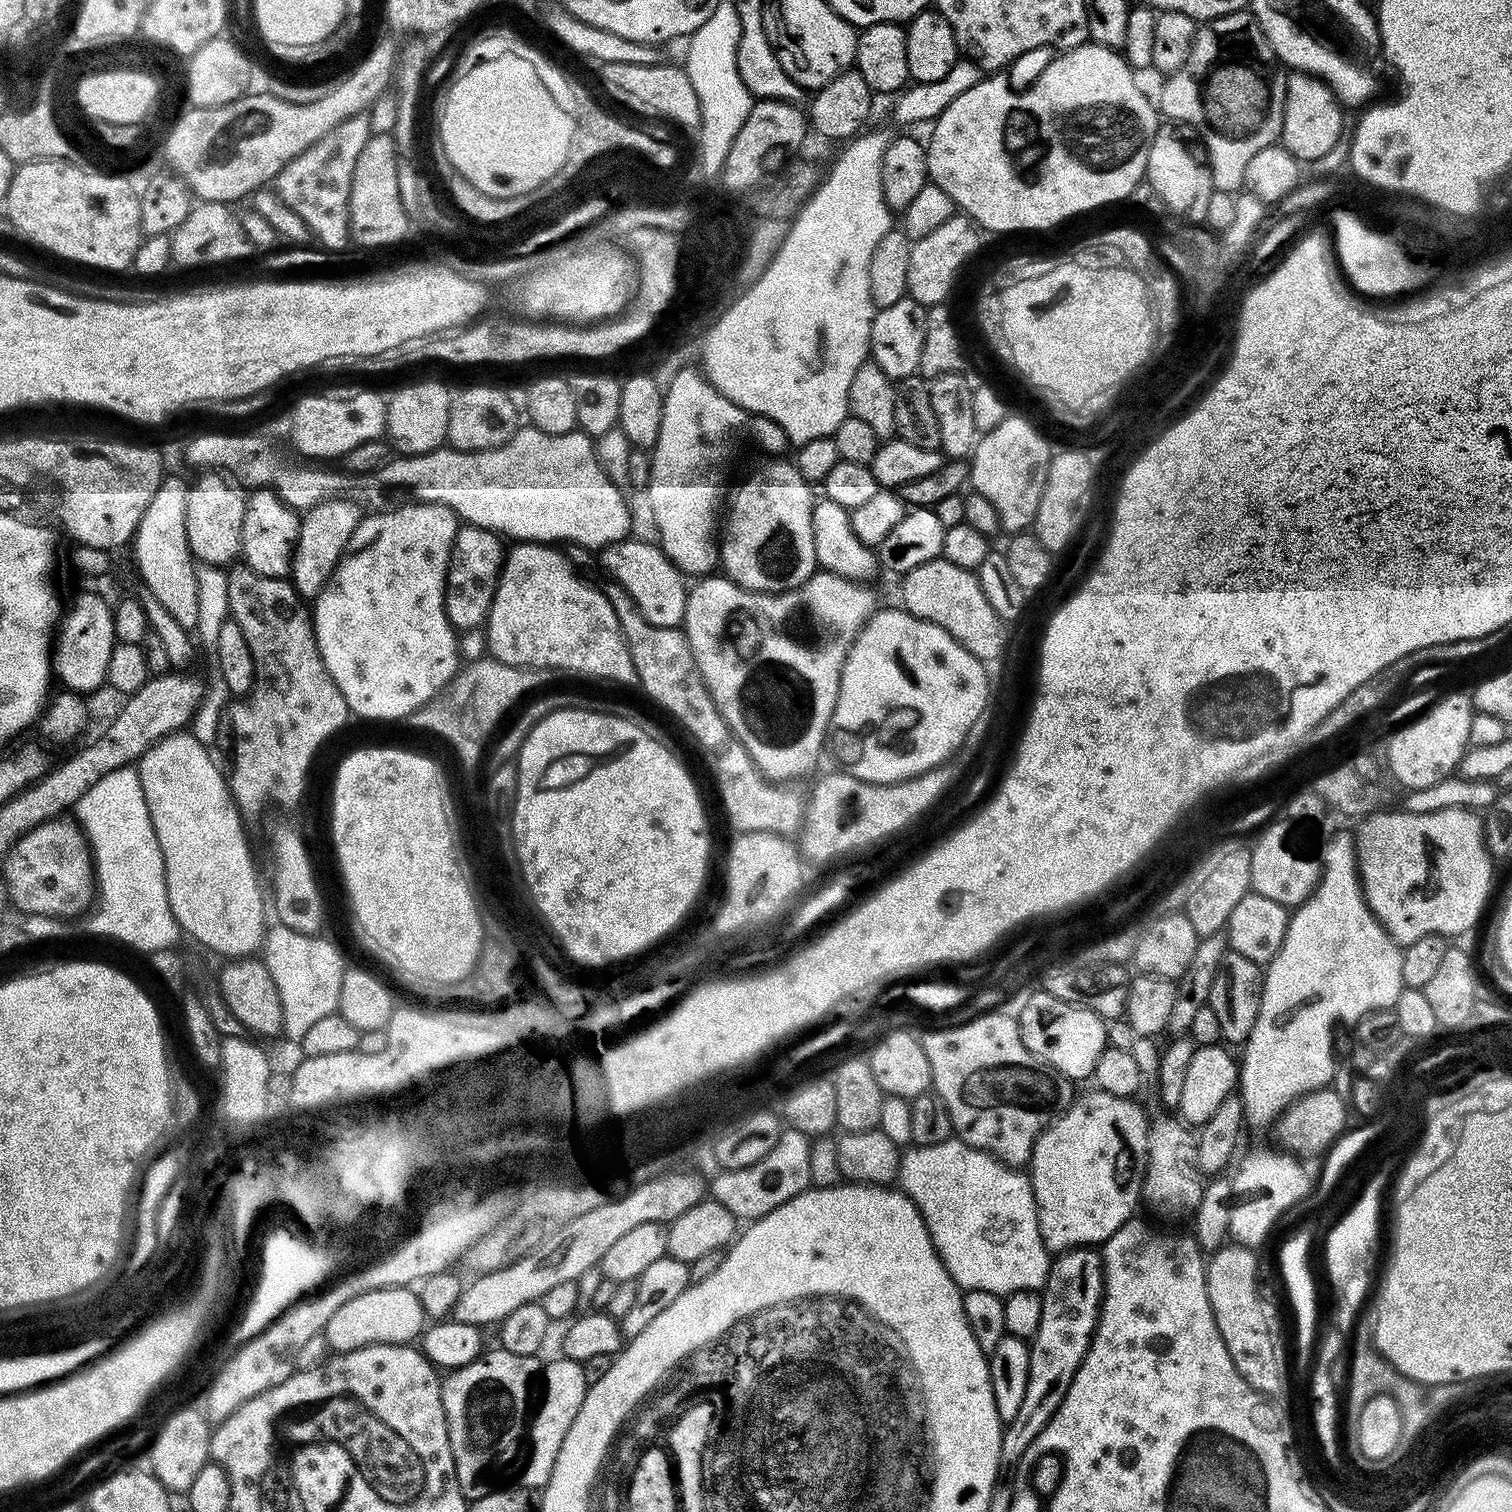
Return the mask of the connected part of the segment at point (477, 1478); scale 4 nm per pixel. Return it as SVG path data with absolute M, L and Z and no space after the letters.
M493 1346L492 1349L485 1351L481 1356L474 1362L470 1362L466 1366L461 1368L453 1368L443 1377L442 1380L442 1406L446 1410L446 1430L450 1434L450 1450L454 1454L454 1470L456 1471L456 1481L458 1486L462 1490L464 1499L471 1502L482 1498L486 1494L490 1494L494 1490L496 1479L499 1478L499 1468L504 1468L512 1459L516 1456L516 1451L520 1448L520 1435L525 1435L526 1432L526 1416L524 1420L524 1411L528 1408L528 1383L532 1380L532 1375L539 1373L542 1368L540 1364L541 1357L539 1355L534 1356L523 1356L522 1354L510 1354L510 1350L499 1346Z

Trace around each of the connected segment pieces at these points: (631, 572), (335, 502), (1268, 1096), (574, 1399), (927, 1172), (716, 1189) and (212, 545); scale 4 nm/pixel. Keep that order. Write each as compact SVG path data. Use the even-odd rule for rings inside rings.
M635 538L619 540L599 553L598 564L624 587L621 588L623 595L636 603L636 609L648 624L663 628L680 628L683 625L690 584L685 573L676 567L659 543L647 544Z
M352 498L324 500L318 506L303 513L296 549L292 555L290 579L298 594L305 601L315 601L320 591L328 585L328 579L336 573L342 554L362 519L362 511Z
M1351 831L1334 833L1325 842L1324 849L1319 849L1318 859L1322 865L1320 880L1316 883L1316 888L1311 896L1291 913L1286 938L1282 942L1278 954L1266 965L1258 1022L1254 1022L1254 1030L1250 1030L1250 1038L1242 1045L1244 1060L1242 1056L1238 1064L1238 1094L1242 1098L1244 1119L1251 1127L1252 1124L1256 1128L1264 1128L1267 1124L1269 1127L1276 1117L1282 1115L1295 1100L1299 1100L1307 1092L1316 1092L1319 1088L1329 1087L1333 1083L1333 1076L1338 1067L1337 1061L1332 1061L1332 1031L1335 1030L1336 1023L1339 1020L1357 1022L1377 1010L1395 1009L1400 991L1405 988L1402 978L1401 945L1397 944L1395 938L1377 922L1375 914L1371 912L1368 903L1364 901L1364 892L1360 889L1360 869L1356 866L1356 842L1353 833Z
M559 1358L552 1365L545 1367L544 1401L536 1412L536 1417L530 1420L530 1436L532 1432L532 1453L528 1456L528 1465L521 1474L519 1483L529 1490L543 1489L550 1474L554 1470L554 1462L558 1458L558 1450L570 1430L574 1426L574 1418L578 1418L578 1410L582 1410L582 1402L586 1398L589 1385L586 1382L584 1365L578 1360Z
M950 1138L946 1142L938 1142L934 1146L922 1146L921 1148L912 1146L901 1155L900 1175L898 1177L899 1187L918 1206L918 1210L926 1222L926 1230L934 1242L940 1260L946 1266L950 1278L954 1278L954 1282L962 1290L990 1290L990 1294L998 1294L1003 1298L1009 1296L1012 1292L1035 1292L1043 1289L1048 1277L1050 1253L1042 1242L1031 1179L1025 1173L1023 1176L1022 1173L1023 1171L1011 1168L1010 1165L1004 1164L1001 1160L990 1155L990 1153L970 1147L959 1138Z
M781 1131L774 1150L770 1150L770 1154L766 1154L766 1158L754 1162L754 1166L742 1166L738 1170L725 1168L717 1171L717 1173L717 1176L710 1180L711 1199L718 1201L722 1206L726 1206L726 1210L730 1210L730 1214L734 1214L737 1221L751 1222L753 1220L760 1220L778 1206L790 1202L798 1194L807 1192L809 1188L813 1187L812 1179L810 1178L809 1137L804 1136L801 1132Z
M208 470L203 474L205 476L191 481L188 490L186 538L193 557L201 565L228 566L241 555L242 518L246 518L248 501L245 493L240 493L235 488L237 485L227 475L216 470Z

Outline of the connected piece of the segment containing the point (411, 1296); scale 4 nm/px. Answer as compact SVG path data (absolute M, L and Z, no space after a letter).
M411 1287L383 1288L366 1294L358 1294L358 1298L350 1298L346 1306L334 1310L334 1318L324 1327L323 1335L327 1347L333 1353L353 1352L371 1344L407 1344L421 1335L426 1327L426 1317L420 1297Z

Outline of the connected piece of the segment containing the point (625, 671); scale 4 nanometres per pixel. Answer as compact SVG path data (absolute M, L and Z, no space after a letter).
M516 542L511 545L510 551L505 555L504 568L500 572L500 581L496 587L496 593L492 599L492 605L488 611L488 619L486 621L487 651L490 653L491 659L500 660L510 666L522 666L523 668L551 668L553 670L561 668L564 672L581 672L584 676L597 676L600 680L617 680L620 684L635 685L637 679L634 662L630 658L628 642L624 639L624 632L618 622L615 603L611 599L607 600L598 589L591 588L579 576L581 573L577 571L569 557L563 551L560 553L556 548L559 547L553 546L548 542Z

